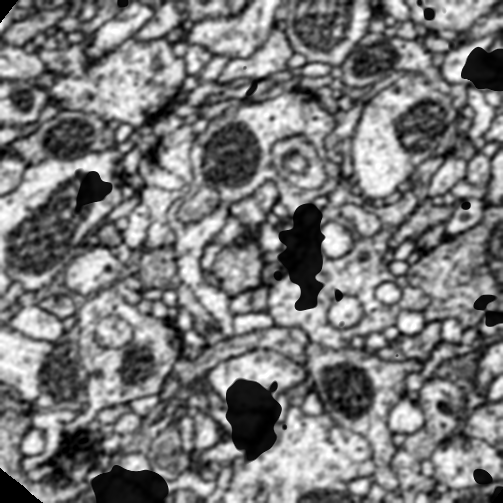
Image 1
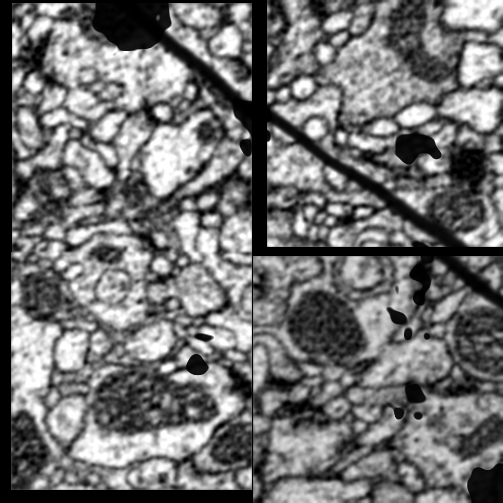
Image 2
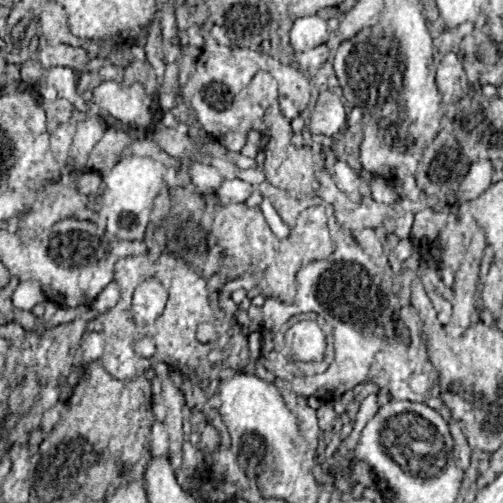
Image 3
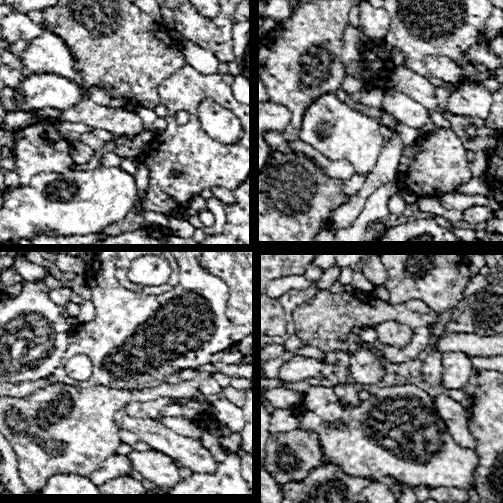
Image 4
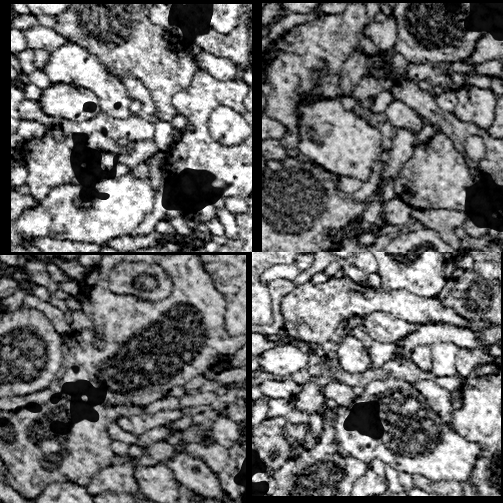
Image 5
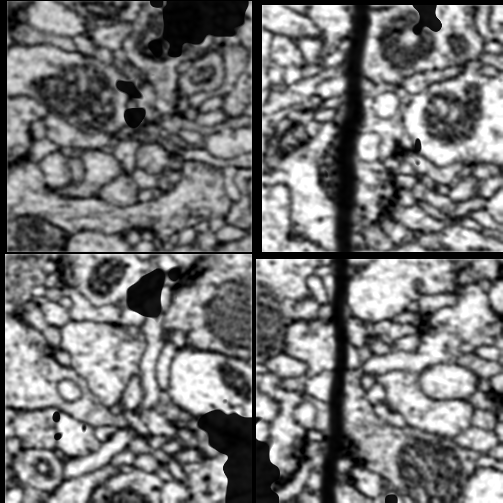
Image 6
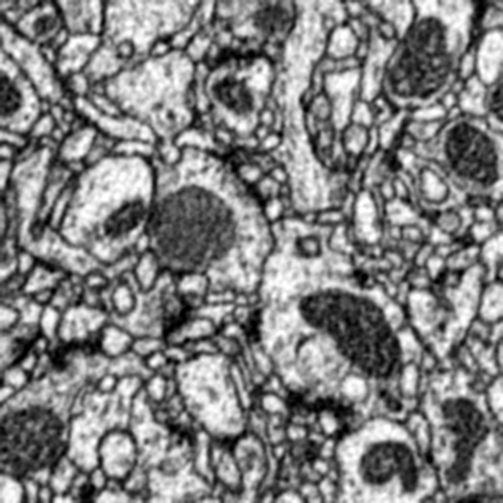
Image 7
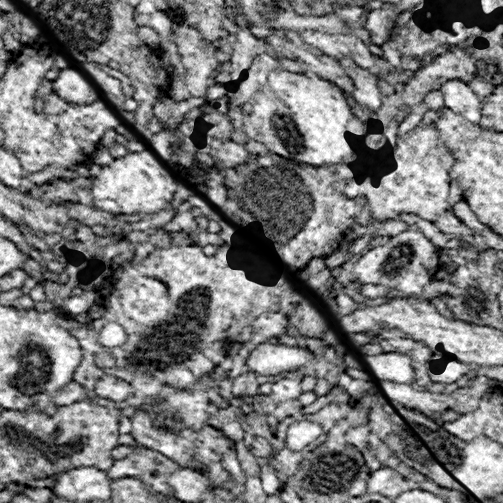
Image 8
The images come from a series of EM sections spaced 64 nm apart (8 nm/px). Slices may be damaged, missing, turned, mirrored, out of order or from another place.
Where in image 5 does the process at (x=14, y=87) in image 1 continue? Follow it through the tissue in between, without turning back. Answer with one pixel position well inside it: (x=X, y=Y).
(x=310, y=490)

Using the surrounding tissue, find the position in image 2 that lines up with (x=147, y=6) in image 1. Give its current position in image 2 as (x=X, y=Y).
(x=379, y=485)

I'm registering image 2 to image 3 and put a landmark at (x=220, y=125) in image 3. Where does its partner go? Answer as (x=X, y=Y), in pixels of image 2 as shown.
(x=137, y=251)

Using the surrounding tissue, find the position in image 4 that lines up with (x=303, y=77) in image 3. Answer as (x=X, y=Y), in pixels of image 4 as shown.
(x=413, y=353)

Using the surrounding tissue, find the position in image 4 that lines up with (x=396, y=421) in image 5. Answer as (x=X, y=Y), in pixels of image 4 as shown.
(x=408, y=431)

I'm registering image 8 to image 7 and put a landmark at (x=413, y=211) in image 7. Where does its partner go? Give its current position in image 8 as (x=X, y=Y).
(x=281, y=410)

